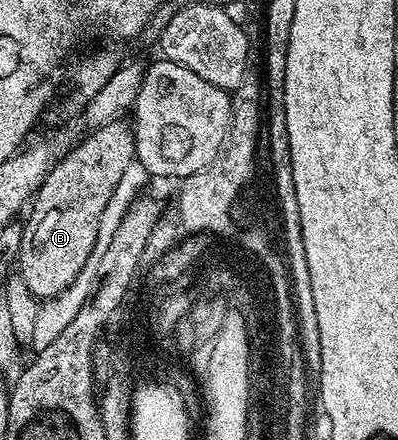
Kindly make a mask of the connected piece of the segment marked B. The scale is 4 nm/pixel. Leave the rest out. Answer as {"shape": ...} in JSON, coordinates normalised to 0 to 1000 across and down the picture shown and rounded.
{"shape":[[[312,275],[274,277],[219,302],[181,334],[171,355],[126,384],[80,452],[40,580],[40,623],[70,645],[70,664],[98,682],[131,680],[171,655],[196,632],[241,555],[254,482],[312,386],[342,359],[337,289],[324,275]]]}

